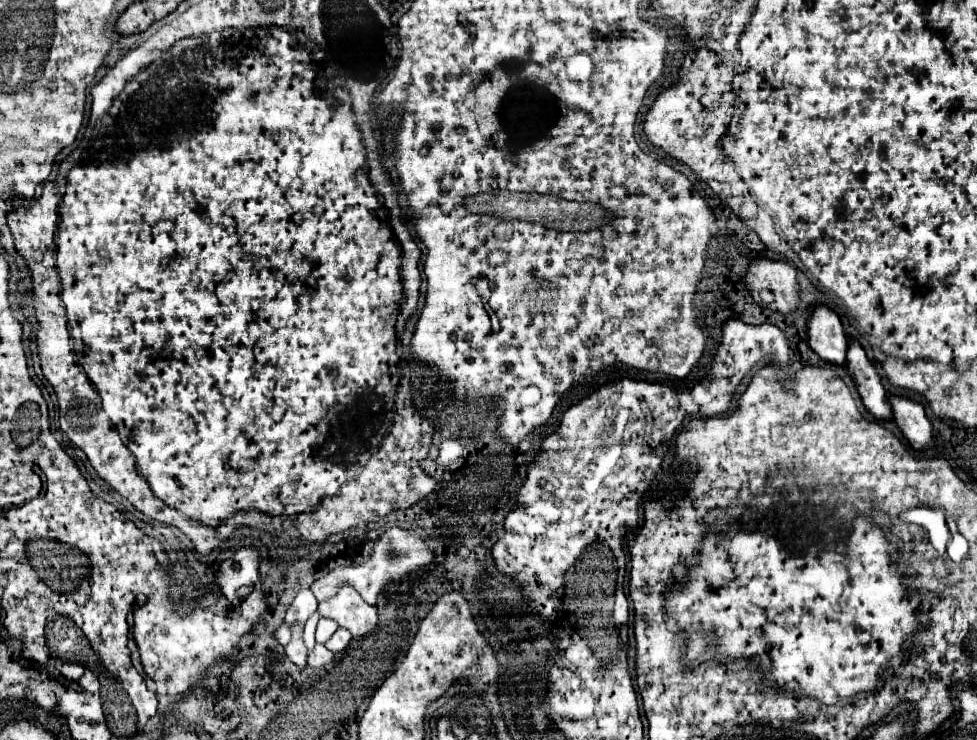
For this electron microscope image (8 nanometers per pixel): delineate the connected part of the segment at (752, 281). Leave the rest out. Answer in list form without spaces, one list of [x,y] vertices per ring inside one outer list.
[[[752,260],[746,272],[746,288],[760,306],[782,314],[792,314],[800,302],[796,270],[786,262]]]

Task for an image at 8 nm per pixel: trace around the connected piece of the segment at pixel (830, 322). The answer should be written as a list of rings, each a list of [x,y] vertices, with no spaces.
[[[812,304],[806,322],[808,346],[824,360],[846,366],[848,336],[842,330],[842,322],[834,310],[824,304]]]

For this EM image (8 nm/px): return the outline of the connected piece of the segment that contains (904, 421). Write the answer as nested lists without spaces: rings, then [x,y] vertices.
[[[888,396],[888,404],[892,406],[894,422],[898,424],[904,438],[912,444],[914,450],[922,450],[932,440],[932,424],[926,418],[924,406],[910,398]]]

